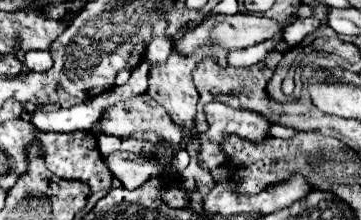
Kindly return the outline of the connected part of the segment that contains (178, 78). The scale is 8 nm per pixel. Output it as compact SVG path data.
M205 45L197 49L193 55L181 55L177 49L173 49L171 55L169 55L169 59L165 61L165 65L153 67L153 69L149 71L149 89L147 89L147 95L153 97L155 101L159 101L159 103L167 109L167 113L171 115L171 119L173 119L177 125L185 127L185 137L193 137L193 135L195 135L195 133L191 131L191 127L193 127L195 107L197 107L197 89L195 89L195 85L193 85L191 71L195 69L195 65L197 65L207 53L216 57L217 64L220 67L227 67L228 51L218 45Z

